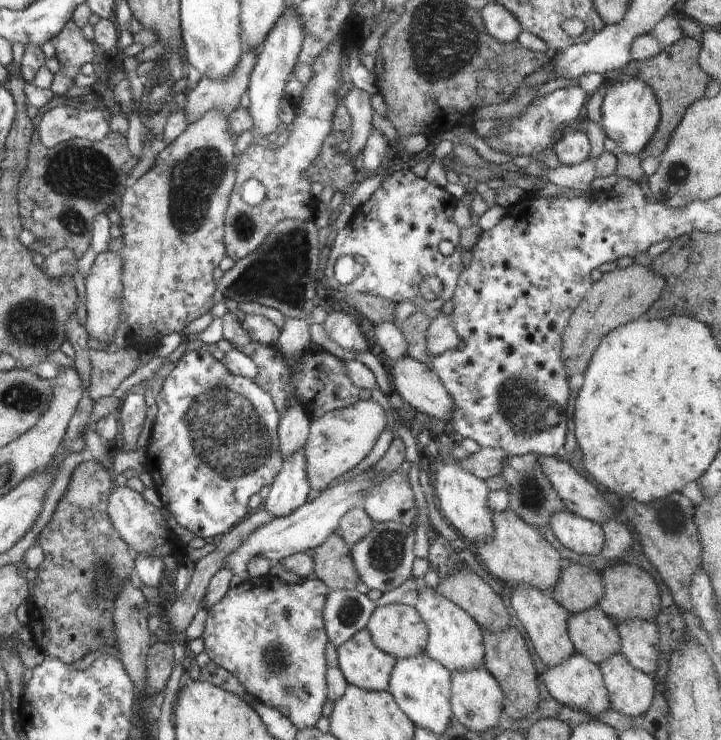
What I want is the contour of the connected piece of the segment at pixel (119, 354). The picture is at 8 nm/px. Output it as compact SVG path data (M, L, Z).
M131 347L109 351L89 350L91 382L89 396L98 401L109 397L139 366L140 353Z

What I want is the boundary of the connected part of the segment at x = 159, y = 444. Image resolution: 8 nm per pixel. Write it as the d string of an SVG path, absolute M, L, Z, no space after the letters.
M211 348L186 352L177 362L176 368L166 376L164 386L155 398L158 412L156 412L154 424L146 431L143 441L146 447L146 471L153 477L153 489L158 493L158 498L162 501L163 507L170 512L180 526L185 527L187 531L192 531L196 537L219 539L234 526L237 526L251 511L248 507L251 496L258 494L264 486L270 486L276 476L282 472L283 458L280 454L279 436L277 435L280 414L274 406L270 393L263 391L253 379L229 372L221 361L213 357Z

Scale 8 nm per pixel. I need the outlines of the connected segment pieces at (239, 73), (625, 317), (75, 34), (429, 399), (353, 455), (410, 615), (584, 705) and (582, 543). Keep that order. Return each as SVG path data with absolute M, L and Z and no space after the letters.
M245 50L231 76L216 81L202 77L196 88L186 90L183 112L187 122L197 122L211 111L227 118L237 110L242 95L247 92L251 71L257 63L257 53L257 50Z
M633 262L625 269L617 268L612 272L604 273L600 280L593 281L590 292L574 310L562 334L562 358L564 358L566 378L572 390L572 398L578 394L582 386L584 372L600 341L614 328L645 317L650 306L660 298L664 282L665 277L658 276L652 266L646 268L637 262Z
M71 20L49 42L54 45L55 57L60 63L60 71L53 74L49 90L55 96L66 97L67 92L75 85L75 78L81 72L82 66L96 62L99 48L94 42L88 41Z
M410 356L390 365L390 382L411 408L448 424L452 422L454 402L438 375L429 365Z
M374 400L358 401L354 406L336 409L322 418L310 416L309 433L304 446L306 478L312 490L324 490L332 481L360 464L386 428L386 412Z
M410 605L377 606L368 619L367 631L373 643L395 658L412 658L425 652L428 628Z
M578 652L574 653L574 656L570 656L566 662L558 664L558 666L547 666L541 676L552 698L572 710L591 715L594 720L597 720L597 716L611 706L599 666L596 666L591 660L584 658Z
M564 509L550 516L549 528L560 544L578 554L601 554L602 552L605 534L598 523L590 522Z

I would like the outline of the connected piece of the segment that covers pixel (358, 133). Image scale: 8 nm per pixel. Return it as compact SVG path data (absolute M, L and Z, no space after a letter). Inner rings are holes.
M358 86L353 87L343 97L342 103L346 106L352 120L352 136L348 140L350 147L344 152L344 156L350 160L350 164L353 164L353 158L364 150L368 136L372 132L374 111L370 104L370 96L366 92L362 92Z

